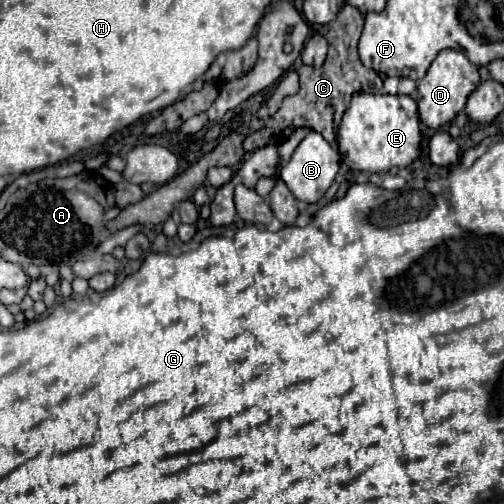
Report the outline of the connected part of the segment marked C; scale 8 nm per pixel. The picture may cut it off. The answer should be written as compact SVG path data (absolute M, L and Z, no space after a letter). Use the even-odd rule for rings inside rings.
M345 4L343 10L339 12L339 16L329 24L329 32L325 36L329 40L329 54L327 54L325 64L321 68L309 68L309 66L299 68L301 90L295 96L285 98L283 106L273 116L269 116L265 126L245 140L247 152L253 152L253 150L269 146L269 144L279 146L293 134L295 128L301 128L301 126L307 126L307 128L323 134L325 140L335 144L337 106L341 106L341 110L349 108L353 92L369 92L369 94L383 92L383 80L379 78L379 74L365 68L357 54L357 42L363 32L363 24L365 24L363 14L357 12L357 8Z

